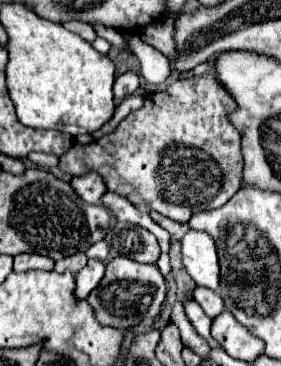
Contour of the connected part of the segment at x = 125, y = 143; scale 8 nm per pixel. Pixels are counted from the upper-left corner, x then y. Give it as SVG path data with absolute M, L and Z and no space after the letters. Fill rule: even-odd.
M190 75L176 81L164 91L148 93L142 109L130 113L116 131L104 135L90 145L74 145L60 157L60 169L72 177L96 171L108 191L126 197L136 207L150 207L164 217L186 223L194 213L222 207L240 187L242 177L242 145L240 131L232 125L228 115L236 109L232 95L218 85L216 75ZM172 145L174 145L174 177L172 177Z

